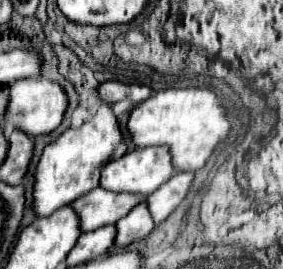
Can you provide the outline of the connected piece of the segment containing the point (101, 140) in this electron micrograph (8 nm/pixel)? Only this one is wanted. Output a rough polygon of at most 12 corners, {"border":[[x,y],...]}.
{"border":[[111,105],[49,143],[33,211],[47,217],[99,185],[127,151]]}

